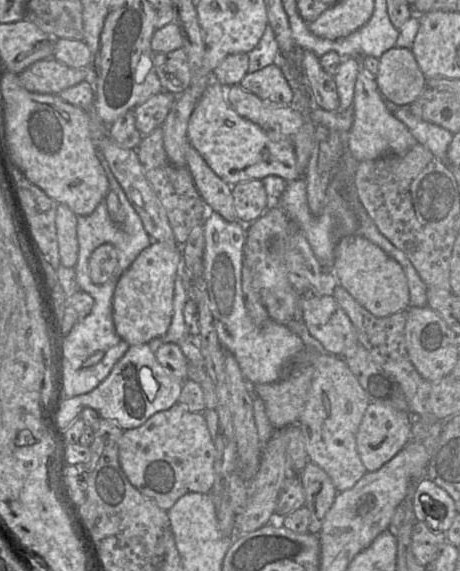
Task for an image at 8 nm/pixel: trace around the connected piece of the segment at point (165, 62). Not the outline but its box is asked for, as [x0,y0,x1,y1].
[154,48,190,94]

